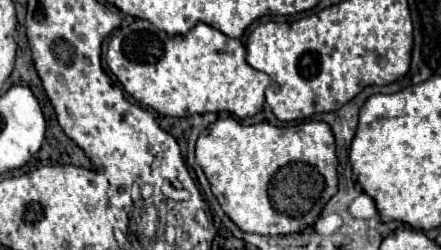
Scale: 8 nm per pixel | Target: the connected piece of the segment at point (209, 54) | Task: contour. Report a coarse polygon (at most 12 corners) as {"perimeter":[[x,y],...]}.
{"perimeter":[[124,17],[106,63],[160,115],[264,107],[270,75],[198,23]]}

